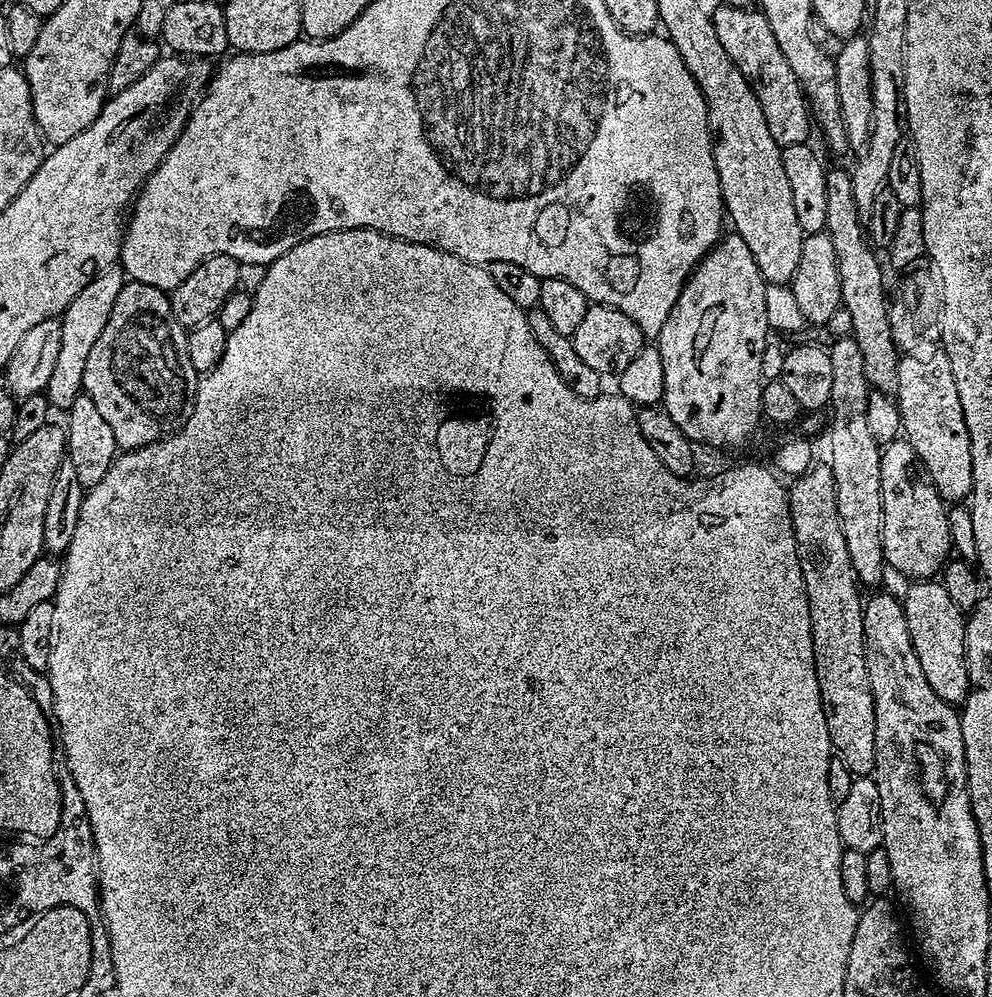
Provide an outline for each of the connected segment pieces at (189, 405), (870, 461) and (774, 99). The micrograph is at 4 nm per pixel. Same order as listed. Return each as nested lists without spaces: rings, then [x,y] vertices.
[[[125,282],[122,286],[122,294],[118,294],[118,299],[114,301],[114,310],[110,310],[110,322],[106,322],[106,330],[102,330],[98,342],[90,350],[90,358],[86,361],[86,374],[84,375],[83,395],[89,396],[98,406],[98,411],[102,413],[102,418],[106,418],[106,423],[110,425],[110,430],[114,430],[114,442],[117,449],[131,450],[141,448],[147,444],[153,444],[166,436],[171,436],[176,432],[188,419],[194,410],[194,398],[196,397],[196,385],[198,383],[198,373],[194,366],[190,366],[190,354],[186,354],[186,342],[188,341],[188,332],[174,318],[174,310],[168,301],[169,293],[163,292],[160,288],[137,284],[135,282]]]
[[[851,334],[835,337],[828,348],[830,366],[834,369],[834,386],[830,401],[832,425],[827,425],[828,452],[832,455],[830,467],[834,474],[834,486],[838,498],[838,518],[842,522],[842,538],[846,538],[846,551],[850,554],[850,562],[854,566],[854,574],[861,585],[879,585],[886,575],[884,551],[882,550],[882,470],[880,469],[881,445],[870,438],[870,430],[866,426],[866,398],[870,391],[866,370],[862,370],[862,354],[858,350],[858,342],[854,342]]]
[[[721,3],[721,8],[712,8],[710,12],[712,25],[718,34],[718,42],[726,54],[742,70],[742,78],[754,90],[754,98],[758,98],[758,106],[762,106],[762,115],[766,118],[766,127],[774,142],[784,149],[786,146],[798,146],[809,143],[812,128],[814,132],[814,120],[810,115],[810,105],[804,98],[804,91],[794,78],[794,70],[790,70],[785,56],[782,54],[778,41],[770,30],[770,22],[766,22],[763,12],[755,7],[739,8]]]

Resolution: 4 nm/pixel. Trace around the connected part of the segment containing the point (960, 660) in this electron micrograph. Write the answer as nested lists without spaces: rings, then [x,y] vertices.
[[[936,578],[909,583],[902,603],[914,654],[918,654],[926,682],[930,682],[934,694],[938,694],[942,702],[953,706],[963,705],[974,684],[973,677],[968,675],[968,651],[964,645],[966,613],[954,606],[950,594],[946,594],[946,586]]]

